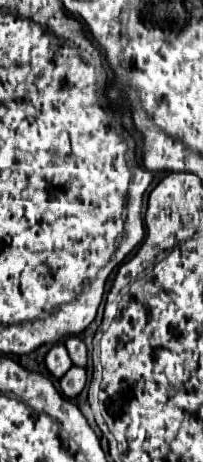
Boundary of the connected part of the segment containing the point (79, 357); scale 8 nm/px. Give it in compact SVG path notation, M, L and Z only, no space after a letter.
M71 336L63 344L65 344L65 348L69 352L69 358L73 360L73 364L85 368L85 364L87 364L87 348L85 348L85 342L81 338L77 338L77 336Z

